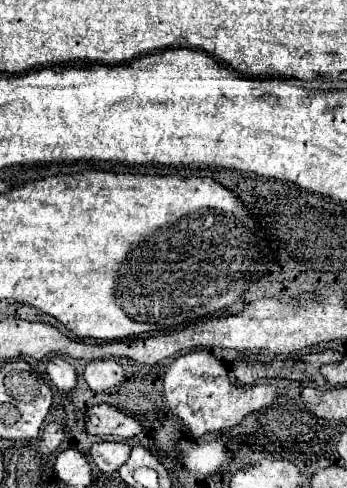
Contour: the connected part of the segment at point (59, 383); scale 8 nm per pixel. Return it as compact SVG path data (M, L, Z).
M54 356L54 358L48 360L46 372L48 372L52 384L58 390L72 390L76 386L76 370L74 370L74 366L70 362L66 362L64 358L60 358L60 356Z

